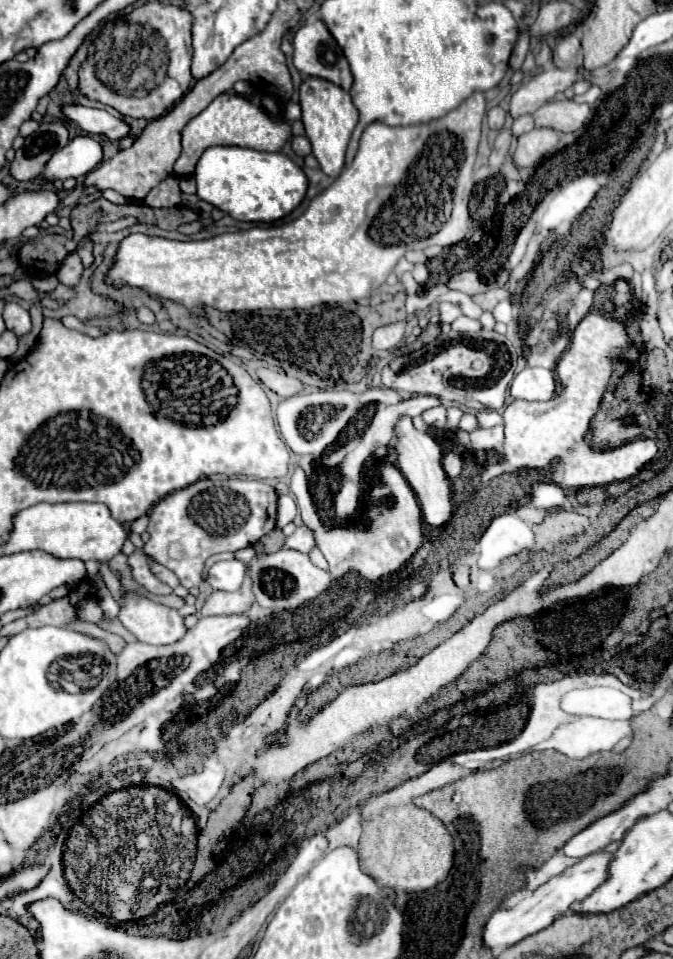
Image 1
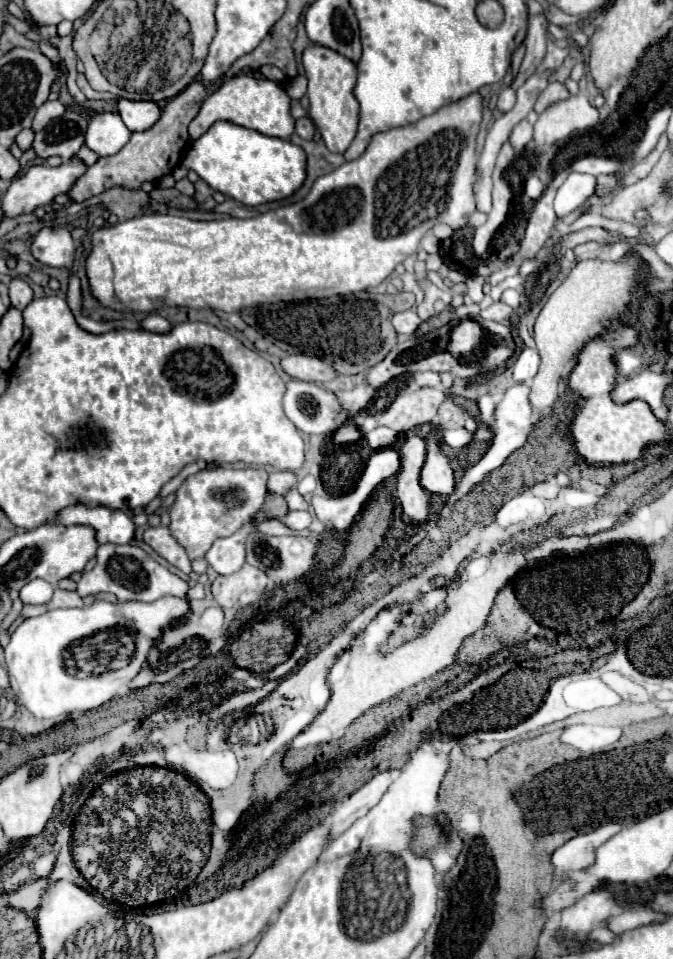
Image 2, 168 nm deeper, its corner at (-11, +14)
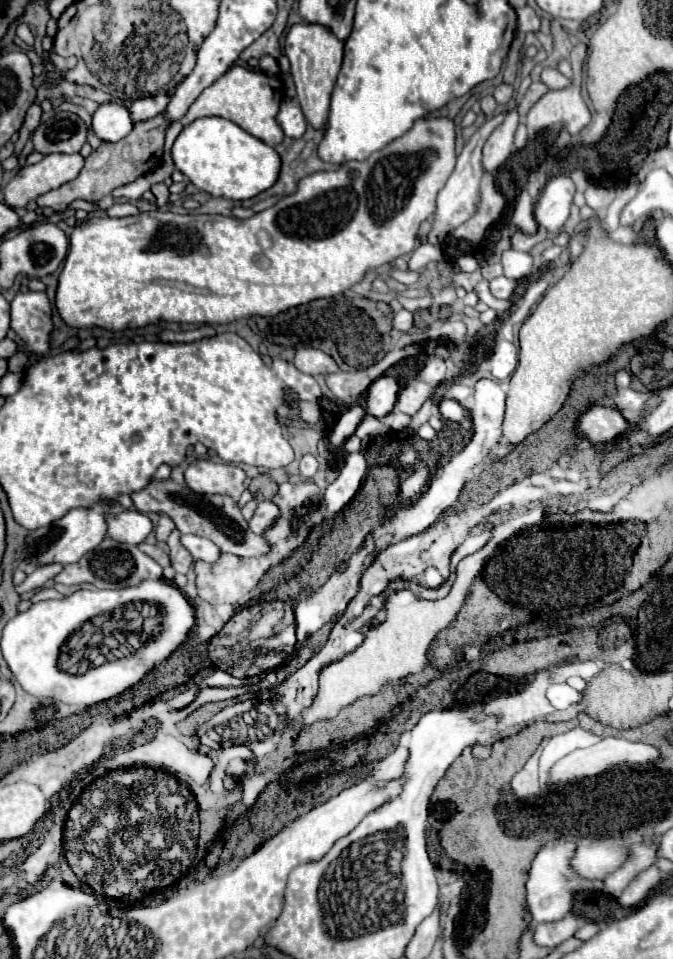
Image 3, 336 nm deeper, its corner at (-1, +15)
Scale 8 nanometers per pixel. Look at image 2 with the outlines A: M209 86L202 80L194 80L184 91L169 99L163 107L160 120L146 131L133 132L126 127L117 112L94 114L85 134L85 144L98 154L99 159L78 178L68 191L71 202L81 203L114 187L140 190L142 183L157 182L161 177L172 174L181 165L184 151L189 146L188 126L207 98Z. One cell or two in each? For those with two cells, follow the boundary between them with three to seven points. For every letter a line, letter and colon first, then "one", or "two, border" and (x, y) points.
A: two, border (133, 132), (114, 154), (99, 157)

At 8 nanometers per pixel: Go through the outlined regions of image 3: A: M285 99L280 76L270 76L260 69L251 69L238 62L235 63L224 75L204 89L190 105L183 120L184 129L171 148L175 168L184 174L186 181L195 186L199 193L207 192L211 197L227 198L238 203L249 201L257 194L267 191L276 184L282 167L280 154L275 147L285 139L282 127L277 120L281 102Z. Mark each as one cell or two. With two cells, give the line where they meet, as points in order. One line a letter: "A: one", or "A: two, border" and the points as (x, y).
A: two, border (184, 123), (191, 123), (195, 119), (204, 116), (225, 117), (274, 147)

